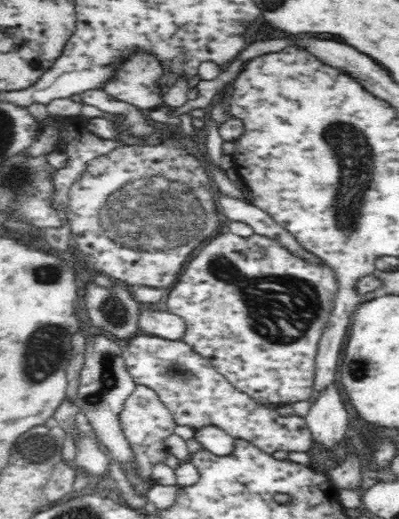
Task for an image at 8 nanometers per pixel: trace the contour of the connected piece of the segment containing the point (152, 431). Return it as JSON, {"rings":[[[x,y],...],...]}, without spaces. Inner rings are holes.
{"rings":[[[138,384],[133,388],[131,396],[125,400],[123,410],[120,414],[121,425],[129,443],[133,445],[133,451],[137,455],[139,471],[145,478],[150,478],[151,468],[157,462],[164,462],[166,447],[164,440],[173,433],[176,426],[170,410],[160,400],[159,394],[144,386]]]}

